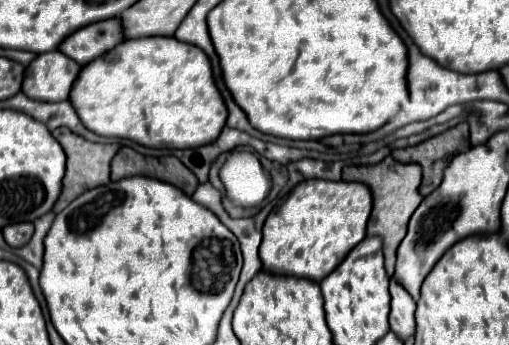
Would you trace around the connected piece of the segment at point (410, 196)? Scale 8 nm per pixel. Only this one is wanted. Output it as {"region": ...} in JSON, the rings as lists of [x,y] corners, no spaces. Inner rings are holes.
{"region":[[[390,155],[382,159],[376,165],[348,165],[342,171],[344,181],[360,181],[372,189],[374,197],[374,207],[368,223],[368,235],[378,235],[384,241],[384,259],[386,259],[386,273],[394,273],[394,263],[396,263],[396,249],[400,241],[406,235],[408,219],[416,211],[416,207],[422,203],[422,195],[418,191],[420,181],[422,181],[422,169],[416,163],[400,163],[392,159]]]}

